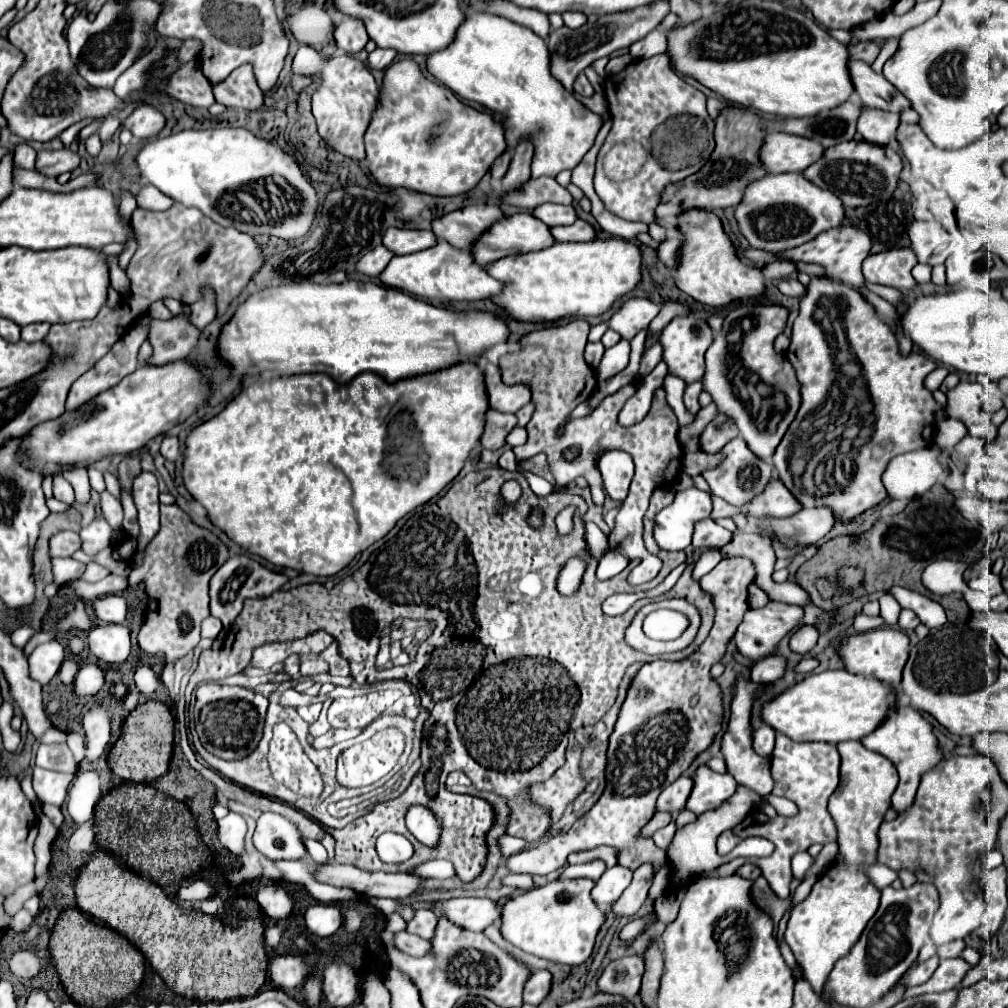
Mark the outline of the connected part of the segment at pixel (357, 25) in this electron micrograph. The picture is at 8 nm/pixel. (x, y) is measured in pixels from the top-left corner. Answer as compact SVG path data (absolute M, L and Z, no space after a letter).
M344 18L342 24L334 30L334 40L338 50L346 54L358 54L360 50L364 50L370 38L362 22L356 22L356 18Z

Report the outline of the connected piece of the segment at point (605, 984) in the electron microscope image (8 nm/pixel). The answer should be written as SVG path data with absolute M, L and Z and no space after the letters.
M626 956L610 962L598 978L598 992L622 994L624 998L634 998L640 990L640 980L644 974L644 960L638 956Z

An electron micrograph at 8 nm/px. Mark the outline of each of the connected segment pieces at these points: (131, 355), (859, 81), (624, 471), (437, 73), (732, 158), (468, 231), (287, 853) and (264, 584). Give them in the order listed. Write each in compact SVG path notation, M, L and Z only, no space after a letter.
M144 322L134 324L116 342L116 346L112 346L110 352L100 362L96 362L92 370L88 370L88 374L82 374L72 384L66 408L76 408L88 402L88 398L94 398L96 394L116 386L116 382L120 382L124 376L134 372L138 368L138 362L136 362L138 348L146 338L148 338L148 324Z
M850 60L848 72L854 84L856 98L860 98L864 106L872 106L896 114L908 106L908 100L900 96L898 90L882 74L876 74L866 62Z
M612 450L600 458L598 466L600 466L602 478L604 478L606 494L614 502L624 502L624 498L628 496L632 476L634 476L632 456L626 452L620 452L620 450Z
M472 12L464 18L462 26L458 28L454 40L438 52L432 52L426 56L426 68L428 74L432 74L440 84L450 88L456 96L482 104L488 110L496 110L506 116L504 130L506 130L506 142L510 146L516 146L516 138L520 134L536 134L536 154L532 160L532 172L530 178L540 176L556 176L560 170L572 170L582 156L592 148L594 138L602 126L602 120L598 114L584 108L574 94L564 94L560 90L560 84L552 74L548 74L548 48L546 42L536 36L530 28L520 26L512 20L506 20L496 14L488 12Z
M740 108L736 110L736 114L722 114L720 120L716 120L716 148L712 150L710 158L696 174L684 178L682 182L668 184L662 190L656 218L678 218L682 212L688 212L692 208L714 210L736 206L736 202L740 202L740 198L744 196L748 182L754 182L756 178L762 178L766 174L758 162L758 150L762 146L764 134L766 132L760 130L758 116L752 110Z
M472 204L432 220L432 232L440 240L450 242L454 248L468 250L472 242L488 226L492 226L496 218L502 218L502 216L504 214L496 204Z
M264 812L258 818L254 846L268 860L304 860L308 856L296 824L278 812Z
M246 554L232 556L224 562L224 566L212 576L210 582L210 610L212 616L220 618L224 628L230 628L234 618L242 612L242 602L246 598L266 598L272 592L280 590L288 578L278 572L270 572L266 566L262 566L256 560L250 560Z

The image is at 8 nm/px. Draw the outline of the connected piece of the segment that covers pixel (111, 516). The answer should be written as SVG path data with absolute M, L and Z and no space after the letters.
M106 490L100 494L100 508L106 522L110 522L114 530L122 530L122 504Z

